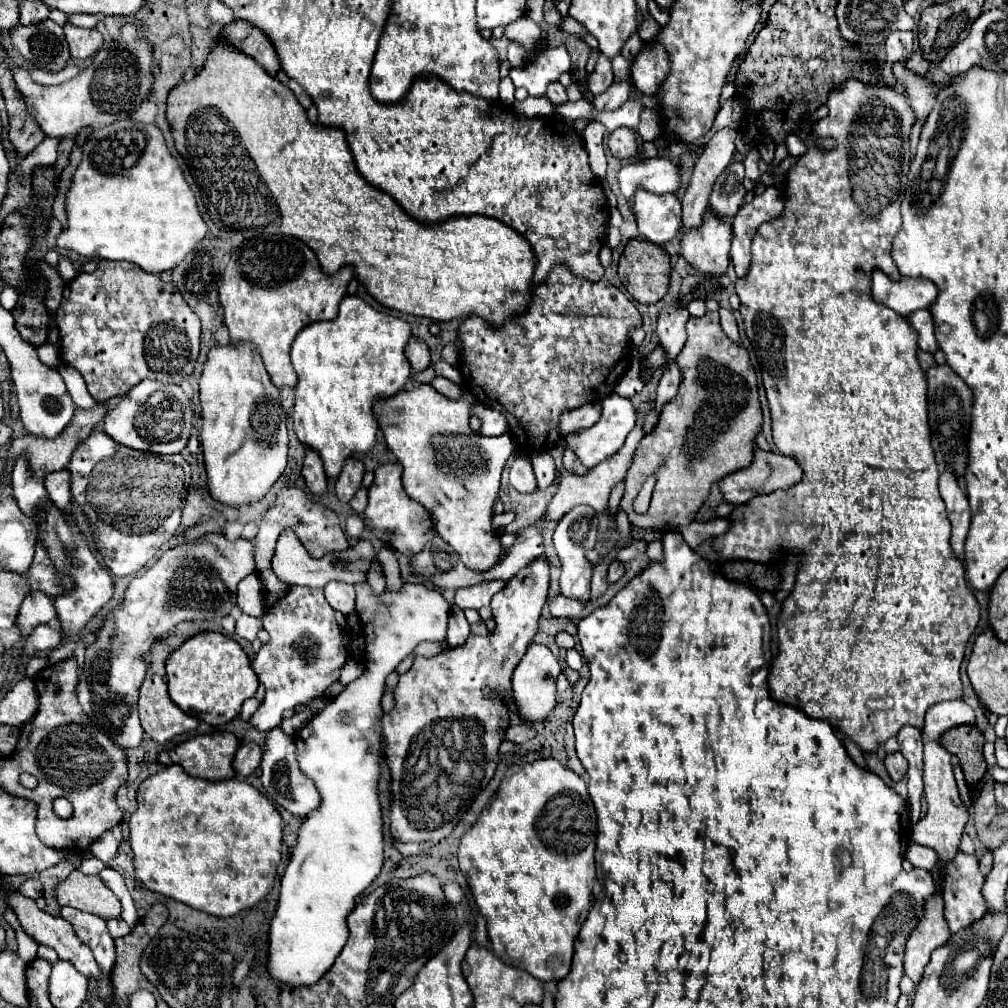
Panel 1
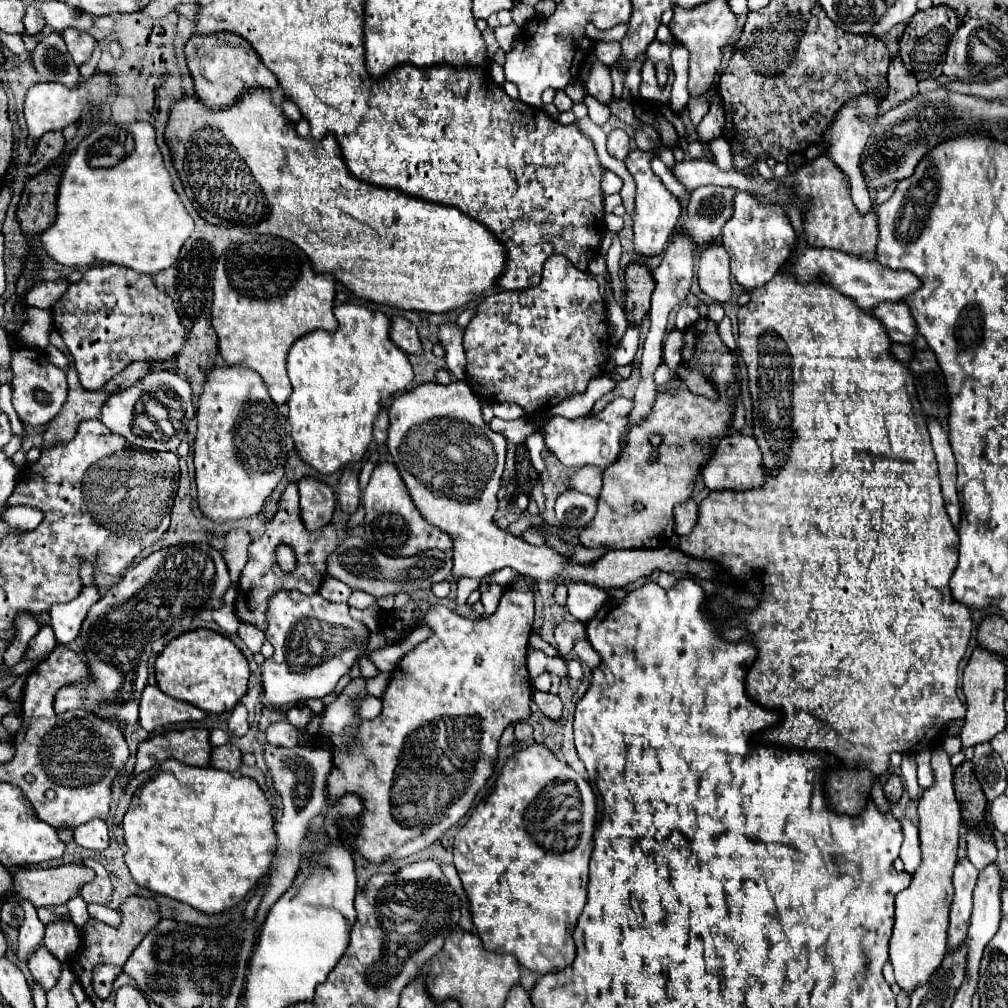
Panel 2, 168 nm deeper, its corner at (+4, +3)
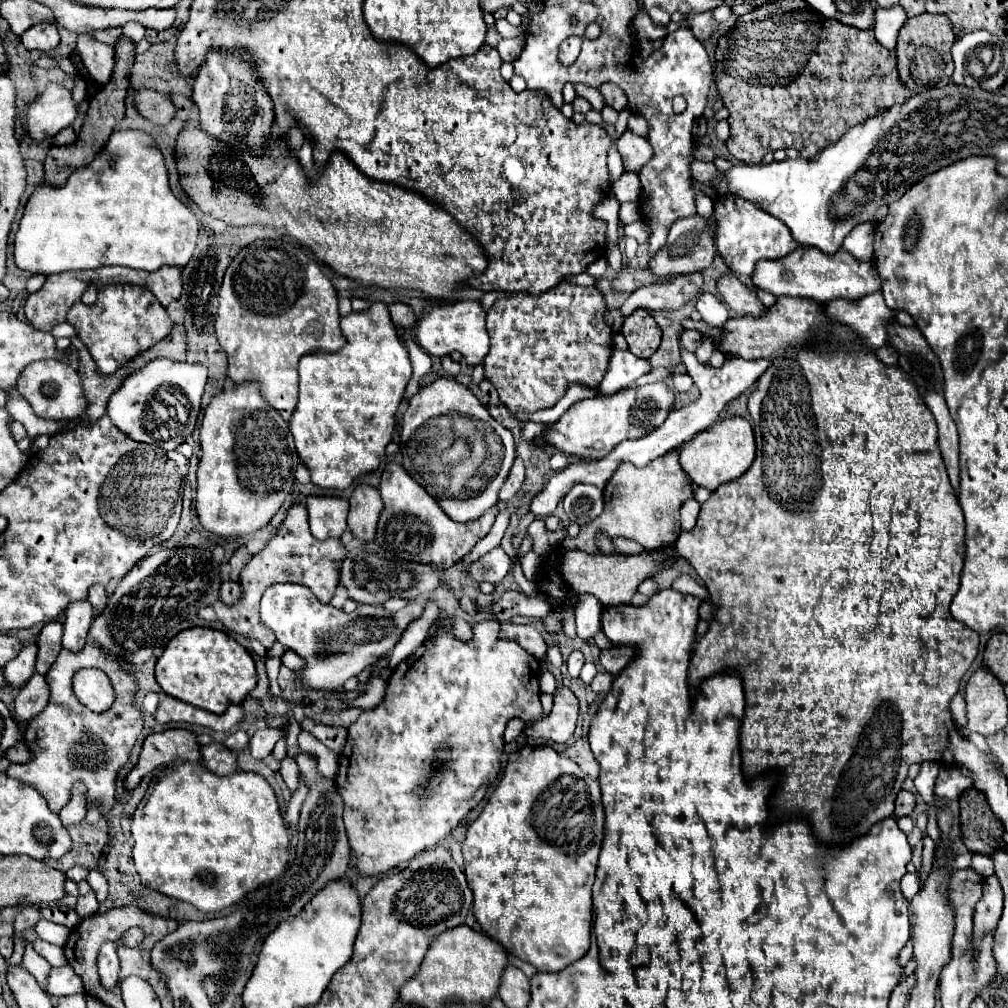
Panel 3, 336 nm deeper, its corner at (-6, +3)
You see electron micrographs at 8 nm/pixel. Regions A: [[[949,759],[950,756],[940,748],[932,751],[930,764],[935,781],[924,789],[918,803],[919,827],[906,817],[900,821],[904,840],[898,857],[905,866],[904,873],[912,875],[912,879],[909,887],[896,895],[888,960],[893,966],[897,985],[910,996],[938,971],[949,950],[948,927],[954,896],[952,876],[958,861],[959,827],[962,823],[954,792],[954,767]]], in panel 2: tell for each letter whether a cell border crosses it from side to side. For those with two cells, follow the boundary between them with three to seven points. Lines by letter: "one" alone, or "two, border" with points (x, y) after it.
A: two, border (918, 827), (917, 835), (921, 859), (912, 876)

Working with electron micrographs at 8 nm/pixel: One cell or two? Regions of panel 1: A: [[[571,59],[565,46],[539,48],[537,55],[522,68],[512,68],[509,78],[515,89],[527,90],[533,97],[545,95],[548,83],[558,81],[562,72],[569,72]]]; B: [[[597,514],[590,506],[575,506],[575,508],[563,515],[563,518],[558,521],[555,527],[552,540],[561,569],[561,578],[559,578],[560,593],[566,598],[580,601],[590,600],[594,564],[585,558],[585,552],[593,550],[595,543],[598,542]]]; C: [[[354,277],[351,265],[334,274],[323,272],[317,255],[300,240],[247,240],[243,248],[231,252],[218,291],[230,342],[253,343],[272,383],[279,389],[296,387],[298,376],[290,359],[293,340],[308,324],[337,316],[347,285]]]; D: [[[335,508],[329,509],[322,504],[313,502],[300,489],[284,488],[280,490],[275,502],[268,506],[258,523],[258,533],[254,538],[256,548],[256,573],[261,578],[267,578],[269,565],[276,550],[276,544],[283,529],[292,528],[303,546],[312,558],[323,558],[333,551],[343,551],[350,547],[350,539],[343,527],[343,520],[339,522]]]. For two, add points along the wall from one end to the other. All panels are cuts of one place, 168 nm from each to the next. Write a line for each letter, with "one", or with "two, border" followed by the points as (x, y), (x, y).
A: one
B: one
C: one
D: one

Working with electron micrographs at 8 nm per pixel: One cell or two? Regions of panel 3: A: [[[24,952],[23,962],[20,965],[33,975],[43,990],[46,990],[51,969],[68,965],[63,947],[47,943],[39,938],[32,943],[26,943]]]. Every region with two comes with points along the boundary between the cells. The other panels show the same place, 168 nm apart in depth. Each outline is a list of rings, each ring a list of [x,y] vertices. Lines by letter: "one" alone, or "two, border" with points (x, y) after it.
A: two, border (32, 943), (32, 946), (52, 967)

